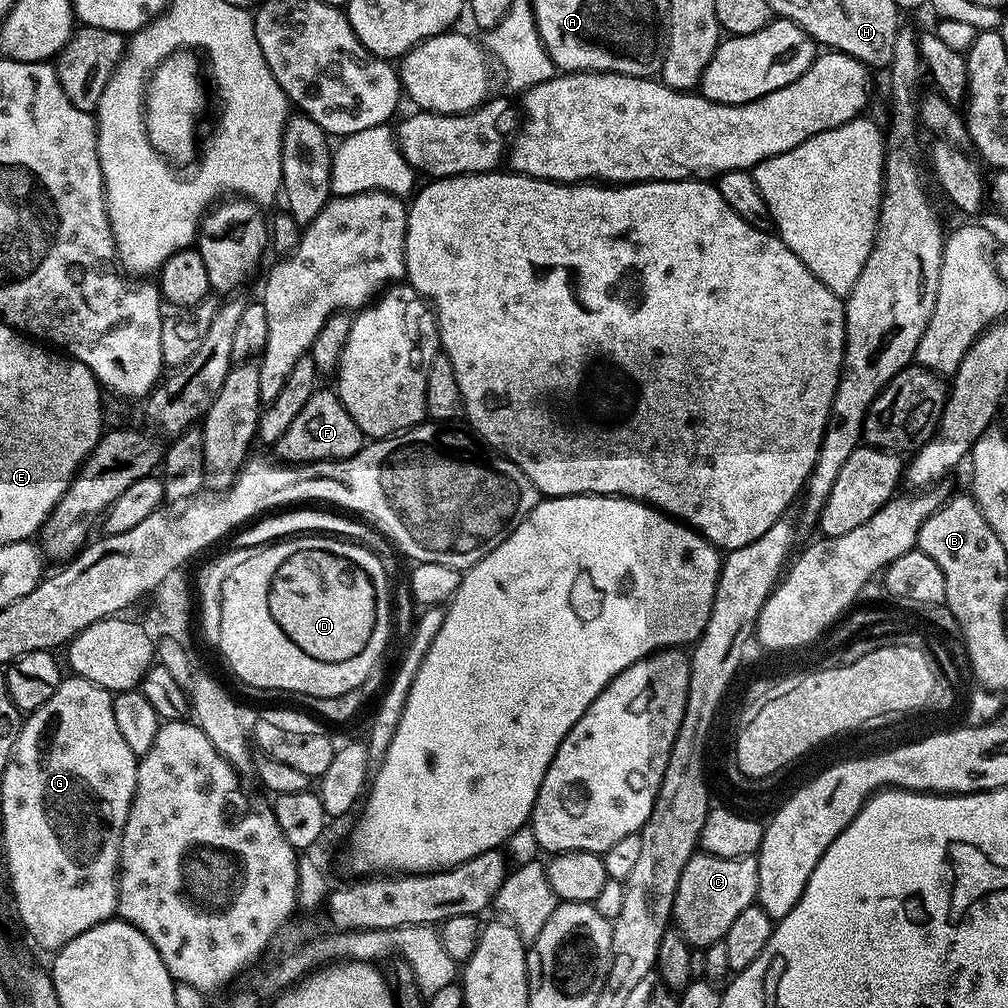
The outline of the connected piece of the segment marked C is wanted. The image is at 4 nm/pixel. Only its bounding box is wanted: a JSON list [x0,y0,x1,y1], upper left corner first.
[672,850,758,949]

